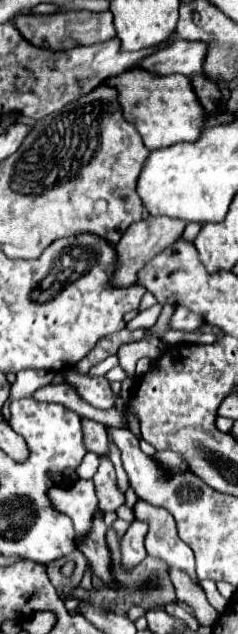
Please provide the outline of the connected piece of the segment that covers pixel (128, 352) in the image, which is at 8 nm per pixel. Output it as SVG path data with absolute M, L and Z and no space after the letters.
M141 340L121 345L116 356L118 356L118 362L120 362L122 370L128 374L128 378L132 378L136 374L136 362L138 360L143 357L156 360L160 354L161 352L148 341Z

